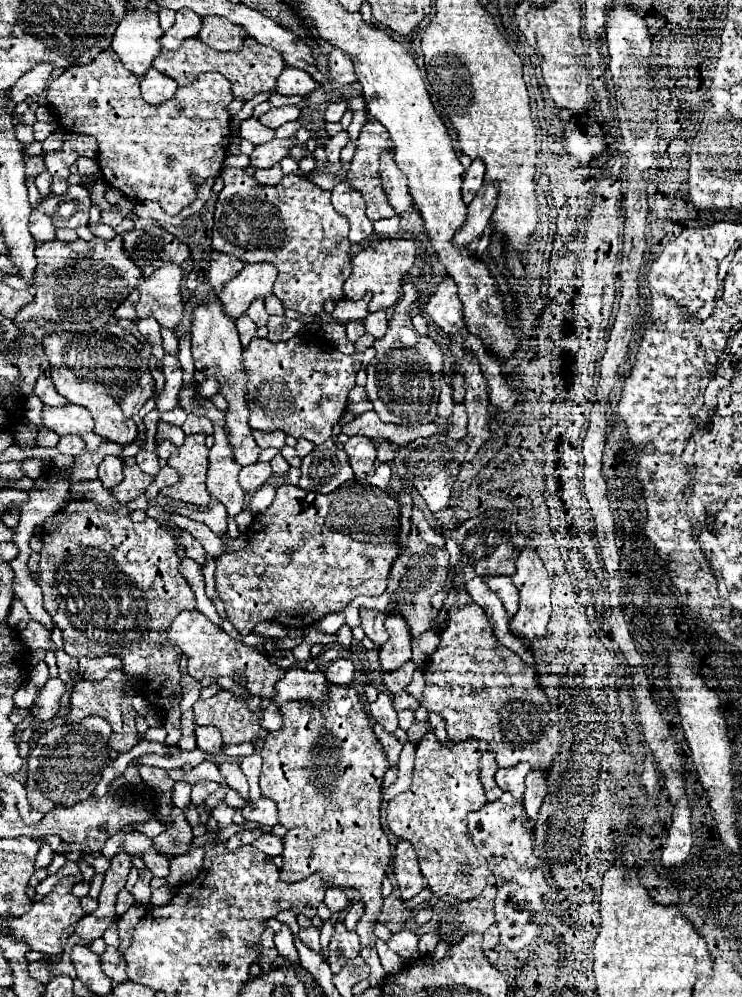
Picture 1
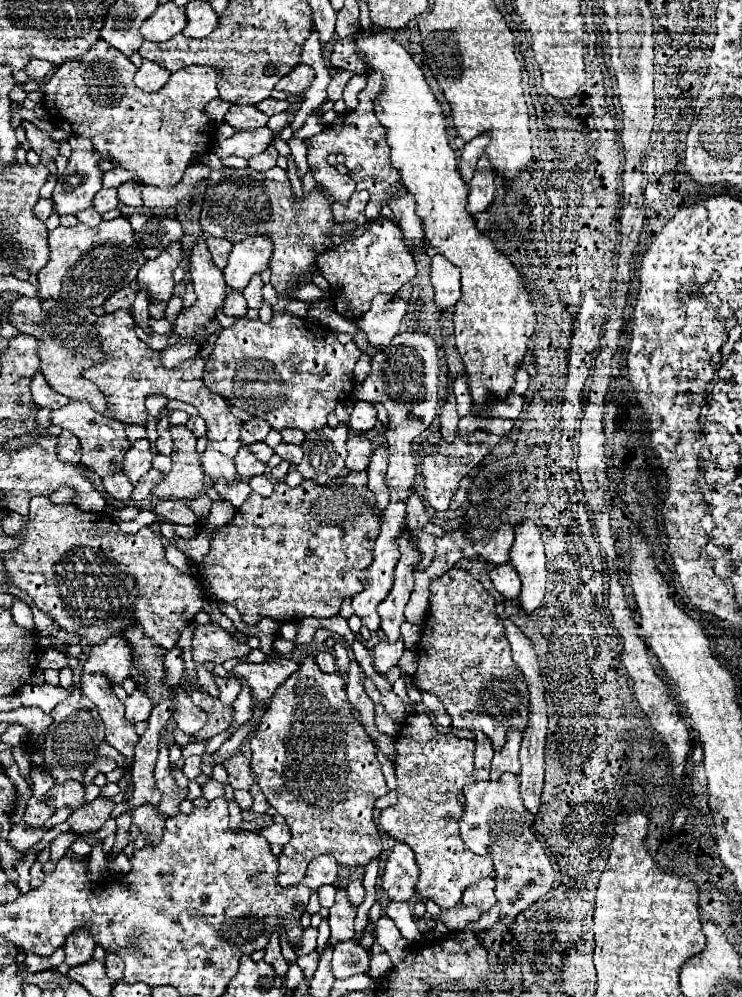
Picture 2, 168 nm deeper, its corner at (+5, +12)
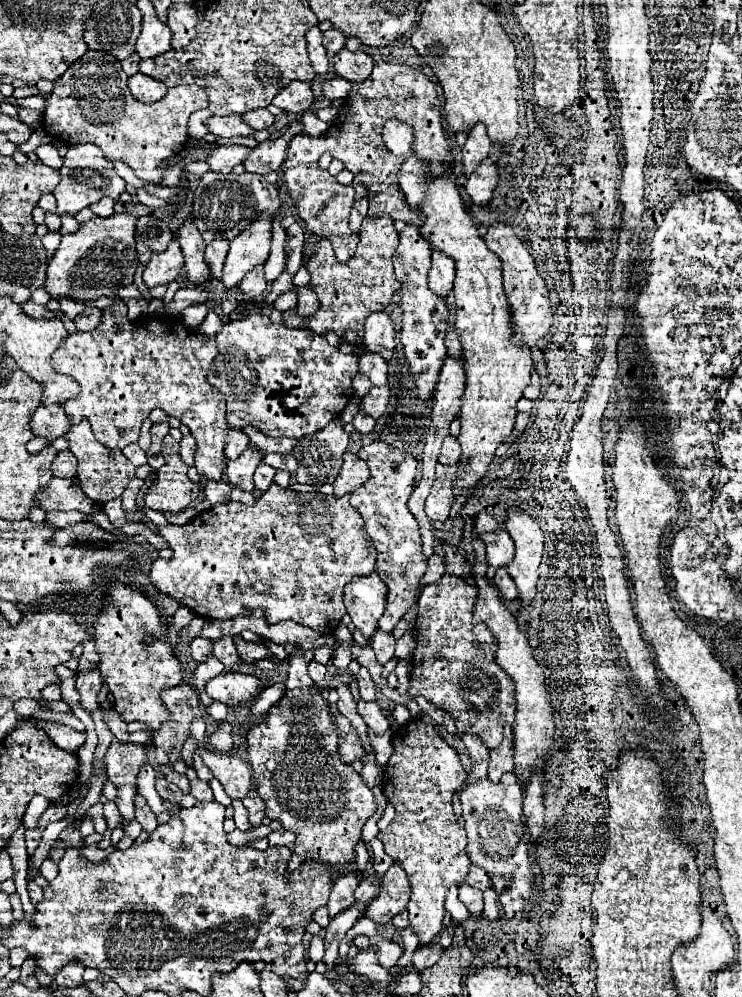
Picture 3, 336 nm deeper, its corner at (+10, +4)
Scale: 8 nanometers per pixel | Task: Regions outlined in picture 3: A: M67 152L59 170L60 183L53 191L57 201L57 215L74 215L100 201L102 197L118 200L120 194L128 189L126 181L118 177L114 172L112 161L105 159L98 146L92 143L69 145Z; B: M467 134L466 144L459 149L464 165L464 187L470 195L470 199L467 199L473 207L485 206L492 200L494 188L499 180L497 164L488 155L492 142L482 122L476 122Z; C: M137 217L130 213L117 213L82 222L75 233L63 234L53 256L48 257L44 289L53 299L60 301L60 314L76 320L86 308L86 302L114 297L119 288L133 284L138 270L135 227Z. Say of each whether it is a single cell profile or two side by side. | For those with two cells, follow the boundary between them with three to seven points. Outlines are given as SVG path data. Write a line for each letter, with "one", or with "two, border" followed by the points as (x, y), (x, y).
A: one
B: two, border (488, 156), (475, 168), (464, 179)
C: two, border (52, 297), (58, 295), (85, 304)

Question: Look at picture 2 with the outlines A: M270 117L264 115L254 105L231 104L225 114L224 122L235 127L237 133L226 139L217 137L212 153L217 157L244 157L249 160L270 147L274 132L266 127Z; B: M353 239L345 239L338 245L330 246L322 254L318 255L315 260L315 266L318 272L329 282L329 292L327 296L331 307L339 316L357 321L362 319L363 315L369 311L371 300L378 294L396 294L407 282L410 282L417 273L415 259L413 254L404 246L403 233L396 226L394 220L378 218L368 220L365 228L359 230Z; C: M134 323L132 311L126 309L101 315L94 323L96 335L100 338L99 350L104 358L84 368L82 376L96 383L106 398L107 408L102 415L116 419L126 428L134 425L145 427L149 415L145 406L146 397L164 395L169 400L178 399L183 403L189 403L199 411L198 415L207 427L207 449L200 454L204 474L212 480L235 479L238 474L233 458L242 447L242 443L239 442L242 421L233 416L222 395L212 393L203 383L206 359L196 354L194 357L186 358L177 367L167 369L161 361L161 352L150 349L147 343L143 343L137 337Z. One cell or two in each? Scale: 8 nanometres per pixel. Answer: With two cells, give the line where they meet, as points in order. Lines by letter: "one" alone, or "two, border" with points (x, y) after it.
A: two, border (265, 126), (251, 130), (237, 131)
B: one
C: one

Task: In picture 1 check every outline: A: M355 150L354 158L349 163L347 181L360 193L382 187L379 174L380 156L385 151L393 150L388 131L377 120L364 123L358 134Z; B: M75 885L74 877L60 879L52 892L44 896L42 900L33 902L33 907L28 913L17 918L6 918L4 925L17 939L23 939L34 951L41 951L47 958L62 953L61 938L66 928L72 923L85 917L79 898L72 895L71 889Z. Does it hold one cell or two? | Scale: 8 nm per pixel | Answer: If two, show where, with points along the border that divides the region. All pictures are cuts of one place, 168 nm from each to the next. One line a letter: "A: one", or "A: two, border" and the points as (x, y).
A: one
B: one

